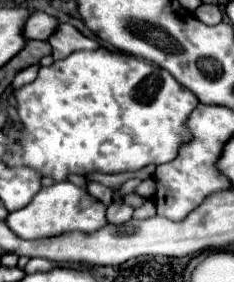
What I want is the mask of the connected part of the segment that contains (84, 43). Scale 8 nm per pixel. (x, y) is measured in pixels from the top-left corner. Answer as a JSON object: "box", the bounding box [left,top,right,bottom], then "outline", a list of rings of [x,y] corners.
{"box":[48,25,100,59],"outline":[[[60,25],[58,31],[48,39],[48,43],[52,45],[52,57],[54,59],[64,59],[68,57],[70,53],[74,51],[80,51],[80,49],[98,49],[100,43],[90,39],[90,37],[84,37],[76,27],[72,25]]]}

